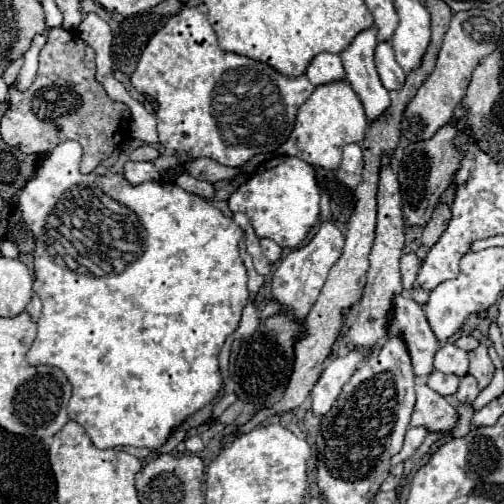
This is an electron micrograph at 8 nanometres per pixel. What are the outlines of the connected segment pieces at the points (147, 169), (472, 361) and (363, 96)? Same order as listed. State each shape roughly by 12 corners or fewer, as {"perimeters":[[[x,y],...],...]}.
{"perimeters":[[[131,162],[123,176],[133,186],[159,180],[153,162]],[[487,346],[469,352],[469,370],[481,388],[491,382],[495,368]],[[377,30],[357,34],[341,52],[345,80],[369,122],[391,104],[373,64]]]}

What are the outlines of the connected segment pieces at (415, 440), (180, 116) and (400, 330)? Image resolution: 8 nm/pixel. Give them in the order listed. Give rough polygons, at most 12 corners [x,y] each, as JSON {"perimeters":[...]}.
{"perimeters":[[[423,426],[409,428],[401,452],[391,458],[397,466],[421,446],[427,436]],[[205,4],[143,50],[161,146],[243,166],[315,90],[223,52]],[[395,296],[389,334],[403,334],[415,374],[427,378],[439,342],[415,300]]]}

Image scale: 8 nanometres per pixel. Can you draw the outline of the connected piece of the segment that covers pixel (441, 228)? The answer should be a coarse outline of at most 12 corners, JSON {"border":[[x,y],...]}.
{"border":[[437,204],[421,240],[431,248],[451,220],[451,208]]}

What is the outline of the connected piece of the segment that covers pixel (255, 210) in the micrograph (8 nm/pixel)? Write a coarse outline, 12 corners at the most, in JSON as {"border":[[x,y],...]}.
{"border":[[271,158],[227,200],[297,248],[319,218],[313,166]]}

